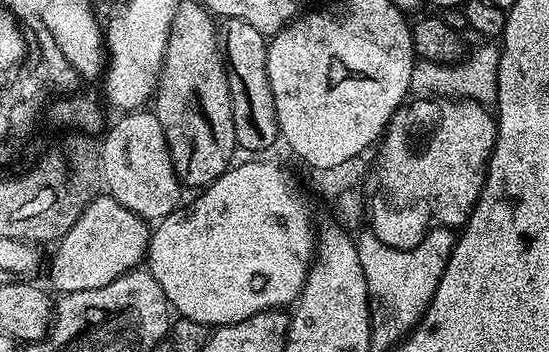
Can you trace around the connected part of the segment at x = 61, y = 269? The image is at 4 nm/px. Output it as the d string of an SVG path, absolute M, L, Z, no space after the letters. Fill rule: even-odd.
M109 193L96 196L74 227L55 246L48 277L58 293L77 293L104 287L137 268L147 256L151 228L142 217L122 207Z

